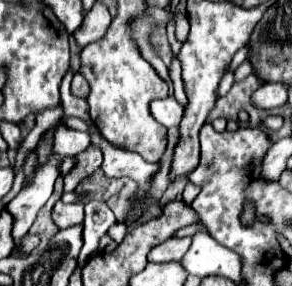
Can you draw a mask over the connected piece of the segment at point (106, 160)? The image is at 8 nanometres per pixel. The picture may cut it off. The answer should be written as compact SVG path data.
M71 117L71 119L67 119L67 125L71 125L73 129L79 129L79 131L87 131L91 135L91 143L103 151L103 167L101 169L105 171L106 176L126 176L135 179L139 183L139 187L141 187L139 193L143 193L149 187L151 177L155 175L155 171L159 171L157 163L149 163L137 153L113 147L107 139L97 135L87 121L83 121L79 117Z

